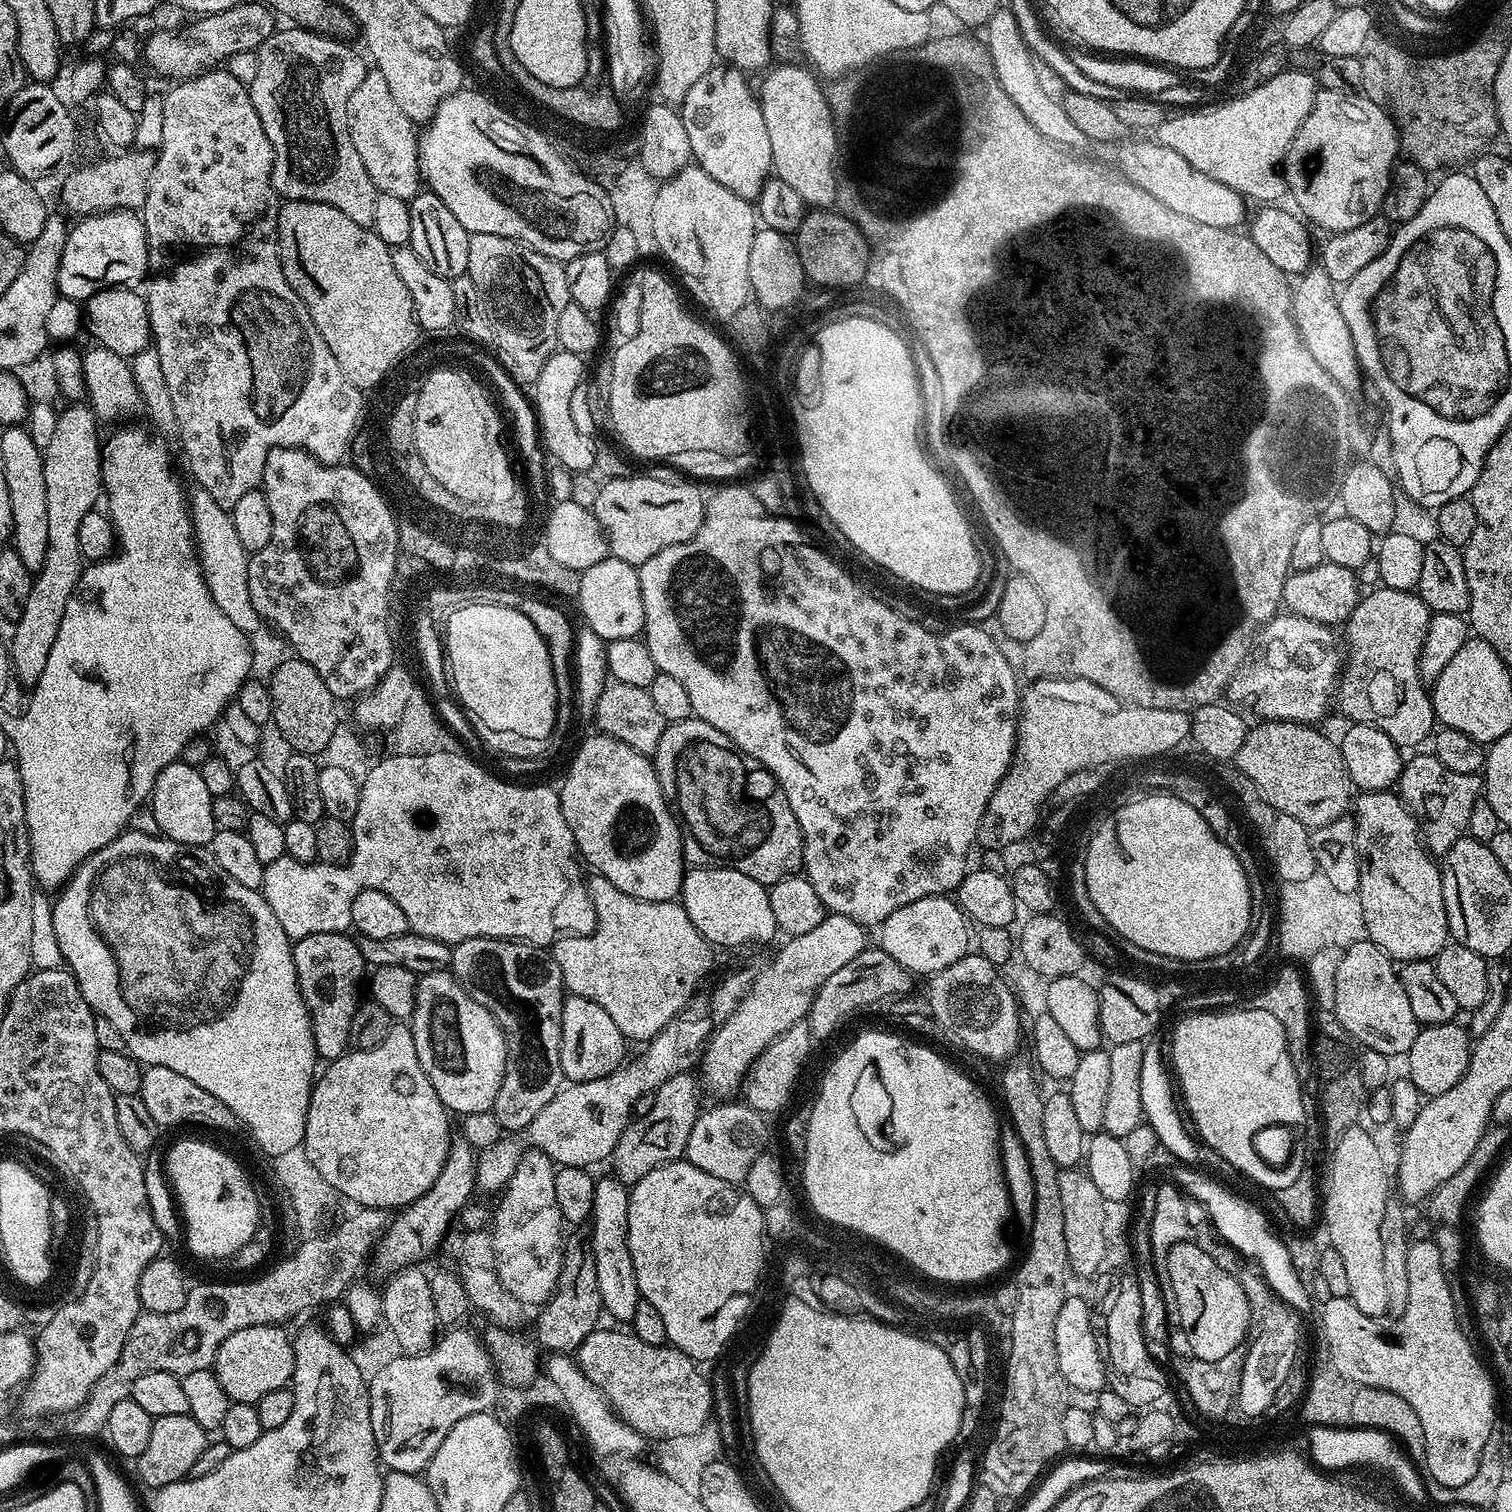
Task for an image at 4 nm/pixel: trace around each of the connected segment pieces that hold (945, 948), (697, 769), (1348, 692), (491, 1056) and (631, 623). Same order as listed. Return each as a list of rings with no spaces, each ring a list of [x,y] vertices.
[[[947,895],[927,896],[918,898],[918,902],[910,902],[910,906],[902,906],[902,910],[894,910],[890,918],[886,918],[879,925],[879,947],[884,949],[894,962],[903,968],[917,970],[916,968],[932,968],[939,970],[946,966],[954,966],[962,957],[970,952],[970,932],[968,936],[969,921],[960,910],[955,899]]]
[[[695,718],[669,724],[668,728],[662,734],[662,742],[658,742],[658,750],[654,757],[654,763],[656,765],[656,777],[662,786],[664,797],[672,798],[672,795],[676,792],[677,805],[675,804],[675,807],[678,809],[678,816],[682,821],[684,859],[689,865],[698,868],[727,868],[731,866],[734,870],[746,874],[746,878],[754,878],[754,882],[765,886],[776,884],[779,880],[784,880],[788,876],[797,875],[803,869],[804,835],[798,826],[798,818],[794,818],[794,810],[790,810],[790,802],[786,798],[786,794],[780,789],[779,782],[773,778],[772,771],[769,768],[763,768],[754,758],[750,758],[750,754],[743,752],[730,737],[722,734],[722,730],[714,730],[714,726],[710,726],[706,722]]]
[[[1376,586],[1372,592],[1358,602],[1354,614],[1346,621],[1348,644],[1346,659],[1338,681],[1338,708],[1345,721],[1354,724],[1369,724],[1382,734],[1386,734],[1402,750],[1416,748],[1424,739],[1433,735],[1438,721],[1432,709],[1432,697],[1426,687],[1426,681],[1420,676],[1420,655],[1422,644],[1426,642],[1426,632],[1432,613],[1426,602],[1415,591],[1403,592],[1383,586]]]
[[[451,971],[431,972],[419,977],[416,981],[416,1001],[410,1017],[410,1027],[414,1034],[414,1050],[418,1050],[418,1062],[422,1062],[422,1070],[426,1070],[426,1078],[430,1078],[430,1086],[438,1094],[449,1113],[462,1113],[472,1118],[477,1114],[491,1113],[494,1098],[498,1098],[498,1086],[502,1086],[504,1071],[508,1065],[508,1047],[504,1041],[504,1031],[498,1022],[466,990]]]
[[[609,555],[607,560],[598,562],[598,566],[590,566],[580,573],[578,603],[584,615],[583,623],[605,642],[639,637],[644,631],[644,603],[637,565],[622,562],[614,555]]]

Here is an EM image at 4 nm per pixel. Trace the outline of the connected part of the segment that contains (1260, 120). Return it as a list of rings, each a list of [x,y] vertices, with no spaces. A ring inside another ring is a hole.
[[[1299,72],[1297,75],[1281,76],[1279,80],[1259,87],[1247,100],[1236,101],[1236,104],[1216,110],[1207,109],[1205,116],[1198,116],[1194,110],[1187,110],[1181,116],[1169,115],[1156,127],[1154,139],[1164,148],[1182,154],[1194,170],[1230,186],[1230,190],[1240,193],[1249,201],[1276,202],[1286,192],[1286,185],[1281,172],[1284,156],[1292,146],[1292,140],[1298,134],[1304,119],[1310,114],[1312,103],[1318,91],[1315,75],[1311,72]]]

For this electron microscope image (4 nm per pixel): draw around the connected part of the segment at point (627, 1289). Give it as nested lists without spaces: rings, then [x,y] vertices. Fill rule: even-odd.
[[[615,1175],[596,1180],[593,1210],[590,1217],[594,1250],[594,1267],[598,1269],[598,1294],[605,1313],[616,1320],[630,1322],[641,1304],[638,1282],[634,1278],[634,1262],[628,1245],[628,1194],[629,1189]]]

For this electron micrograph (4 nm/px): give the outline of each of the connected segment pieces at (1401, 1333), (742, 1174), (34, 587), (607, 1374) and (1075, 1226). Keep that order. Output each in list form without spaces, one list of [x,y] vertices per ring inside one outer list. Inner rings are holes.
[[[1412,1246],[1409,1247],[1408,1257],[1406,1258],[1406,1278],[1410,1278],[1410,1294],[1406,1298],[1406,1310],[1399,1313],[1396,1325],[1392,1328],[1392,1337],[1389,1338],[1388,1344],[1384,1344],[1380,1348],[1380,1356],[1376,1356],[1376,1340],[1372,1336],[1368,1336],[1368,1332],[1364,1328],[1352,1328],[1352,1320],[1348,1317],[1349,1309],[1347,1307],[1340,1308],[1342,1304],[1341,1297],[1332,1296],[1319,1309],[1320,1311],[1320,1328],[1324,1331],[1324,1340],[1328,1343],[1328,1352],[1332,1355],[1332,1364],[1345,1376],[1348,1380],[1353,1380],[1353,1385],[1363,1386],[1366,1388],[1384,1388],[1388,1392],[1398,1394],[1398,1398],[1402,1398],[1406,1402],[1410,1402],[1410,1406],[1414,1410],[1414,1414],[1418,1414],[1418,1422],[1422,1422],[1422,1430],[1429,1442],[1429,1464],[1432,1465],[1432,1472],[1436,1474],[1437,1480],[1443,1480],[1444,1484],[1460,1484],[1464,1480],[1468,1480],[1472,1476],[1473,1468],[1476,1465],[1476,1455],[1479,1453],[1480,1447],[1483,1446],[1485,1437],[1490,1437],[1490,1434],[1498,1424],[1498,1388],[1488,1377],[1488,1372],[1484,1369],[1484,1364],[1480,1361],[1478,1353],[1472,1349],[1470,1341],[1464,1337],[1465,1329],[1460,1326],[1458,1318],[1455,1316],[1455,1302],[1457,1297],[1452,1294],[1452,1288],[1448,1285],[1450,1279],[1449,1273],[1445,1271],[1442,1262],[1442,1256],[1435,1246]]]
[[[720,1102],[717,1108],[705,1107],[700,1112],[697,1121],[694,1122],[694,1130],[690,1130],[686,1159],[694,1166],[698,1166],[698,1170],[706,1170],[706,1174],[714,1174],[714,1178],[722,1178],[726,1182],[739,1185],[746,1178],[750,1166],[754,1166],[754,1160],[765,1151],[764,1143],[768,1140],[768,1124],[764,1121],[767,1119],[746,1102],[728,1103],[732,1102]]]
[[[76,404],[61,411],[49,444],[42,449],[46,478],[46,562],[35,573],[30,586],[30,599],[26,610],[14,621],[16,633],[10,641],[12,669],[17,681],[35,686],[46,670],[54,638],[58,638],[58,626],[66,614],[66,602],[74,594],[84,572],[86,561],[78,542],[78,526],[82,518],[97,507],[96,499],[102,496],[100,466],[102,463],[102,436],[96,433],[98,419],[91,407]],[[84,406],[84,408],[83,408]]]
[[[605,1326],[597,1327],[595,1332],[591,1332],[588,1337],[582,1342],[582,1346],[577,1348],[574,1353],[574,1359],[580,1365],[582,1373],[601,1391],[605,1399],[611,1404],[612,1411],[628,1423],[634,1431],[644,1437],[648,1442],[666,1441],[670,1438],[680,1438],[682,1435],[696,1434],[702,1431],[710,1424],[714,1413],[712,1411],[712,1386],[707,1375],[703,1376],[699,1372],[697,1361],[691,1360],[686,1354],[682,1354],[677,1348],[671,1347],[668,1344],[659,1344],[658,1346],[650,1346],[650,1342],[642,1342],[642,1338],[632,1335],[631,1331],[615,1332],[612,1328],[604,1328]]]
[[[1075,1168],[1060,1169],[1058,1187],[1061,1190],[1062,1212],[1065,1215],[1065,1237],[1069,1269],[1076,1275],[1093,1277],[1097,1275],[1108,1252],[1106,1236],[1106,1201],[1098,1186],[1089,1178],[1087,1171]]]

